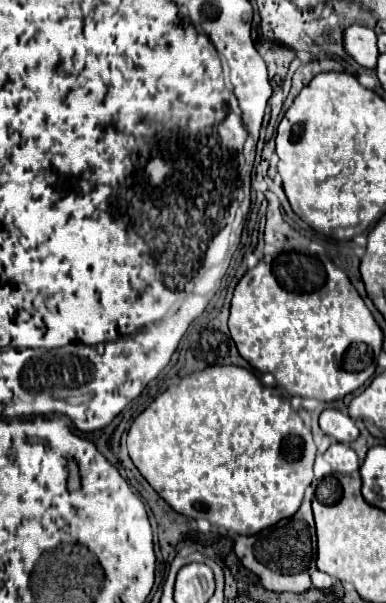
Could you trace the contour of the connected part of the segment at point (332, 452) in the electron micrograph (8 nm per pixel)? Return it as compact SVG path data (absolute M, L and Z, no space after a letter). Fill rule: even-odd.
M332 443L328 447L328 451L324 453L324 459L330 463L330 467L334 471L344 473L344 475L352 475L360 467L360 461L358 461L358 455L354 453L354 449L344 443Z

